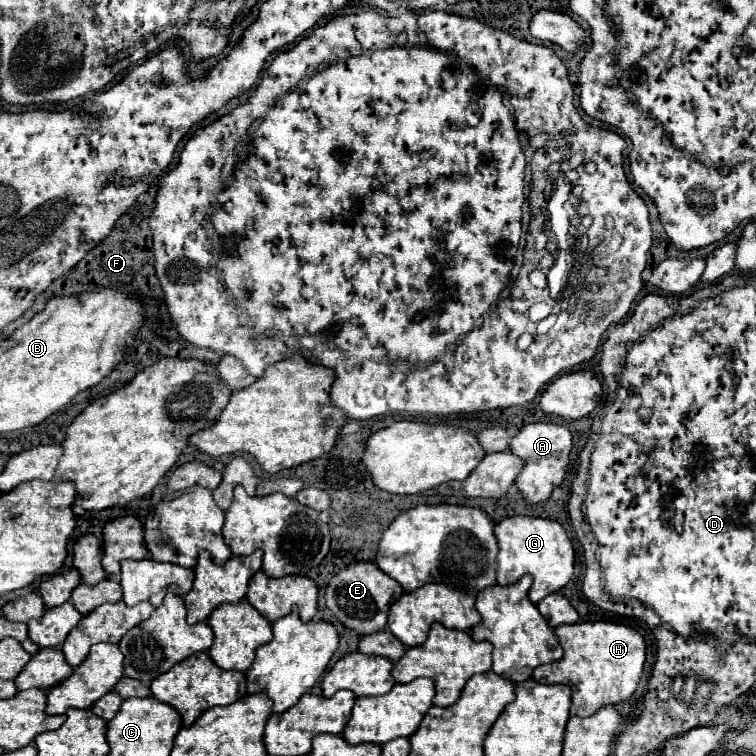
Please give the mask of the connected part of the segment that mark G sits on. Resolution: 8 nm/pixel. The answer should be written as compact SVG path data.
M505 517L495 525L495 535L499 541L499 555L497 555L497 583L509 585L521 579L523 575L533 577L533 585L529 589L529 599L539 603L547 595L563 589L569 579L573 577L575 565L575 551L573 543L567 537L563 525L555 519L543 517Z

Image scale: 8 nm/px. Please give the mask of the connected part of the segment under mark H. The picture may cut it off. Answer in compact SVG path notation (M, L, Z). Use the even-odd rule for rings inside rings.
M579 621L573 625L555 627L555 635L563 645L563 657L533 671L539 683L563 683L571 687L571 715L589 717L603 705L617 705L633 695L643 675L645 639L623 623L613 621Z

